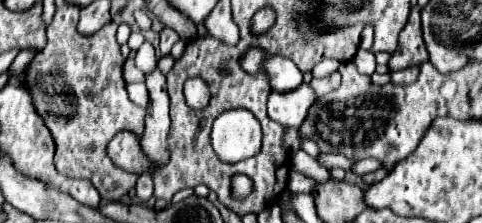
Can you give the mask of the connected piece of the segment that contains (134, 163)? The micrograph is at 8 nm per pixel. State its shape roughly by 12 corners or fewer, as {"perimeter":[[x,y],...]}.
{"perimeter":[[117,133],[107,151],[121,169],[147,171],[147,157],[139,139]]}

